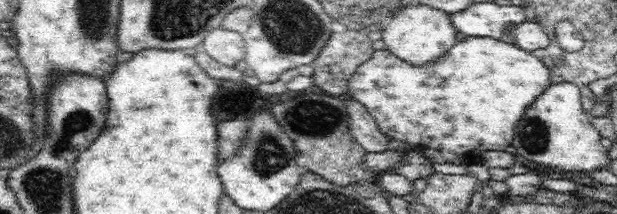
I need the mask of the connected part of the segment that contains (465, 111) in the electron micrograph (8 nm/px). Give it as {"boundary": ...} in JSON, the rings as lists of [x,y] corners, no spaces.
{"boundary":[[[467,36],[467,38],[458,42],[446,54],[443,54],[437,61],[423,66],[413,66],[397,56],[393,55],[388,49],[377,50],[374,56],[363,62],[361,66],[355,71],[349,82],[349,95],[355,100],[358,100],[368,111],[373,119],[377,122],[381,133],[387,136],[388,140],[395,138],[397,140],[405,141],[409,144],[409,149],[423,154],[426,162],[430,164],[453,162],[460,164],[467,160],[475,160],[475,156],[481,156],[483,152],[488,150],[505,151],[507,146],[512,144],[516,127],[518,126],[521,116],[525,114],[525,110],[535,102],[535,99],[543,94],[547,87],[551,86],[551,73],[549,67],[543,63],[539,58],[535,57],[532,53],[526,52],[513,44],[509,38],[496,40],[491,37]]]}

